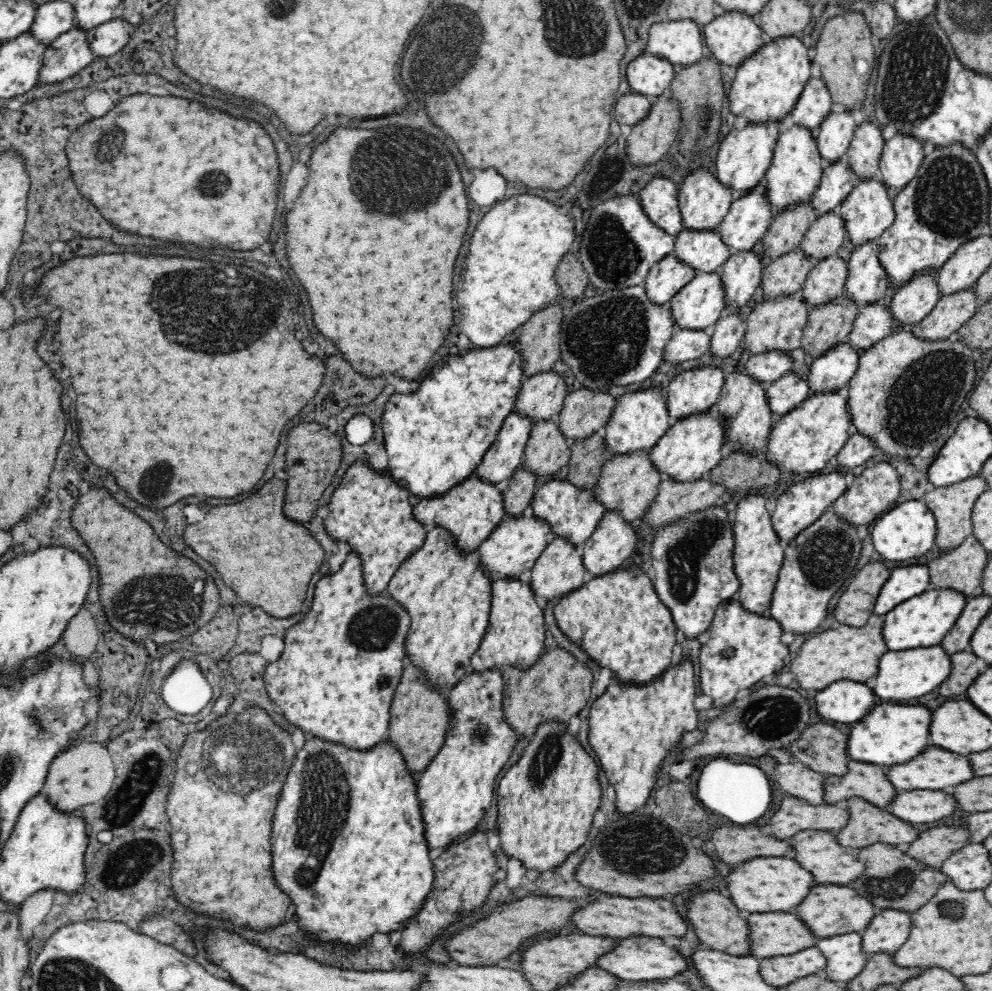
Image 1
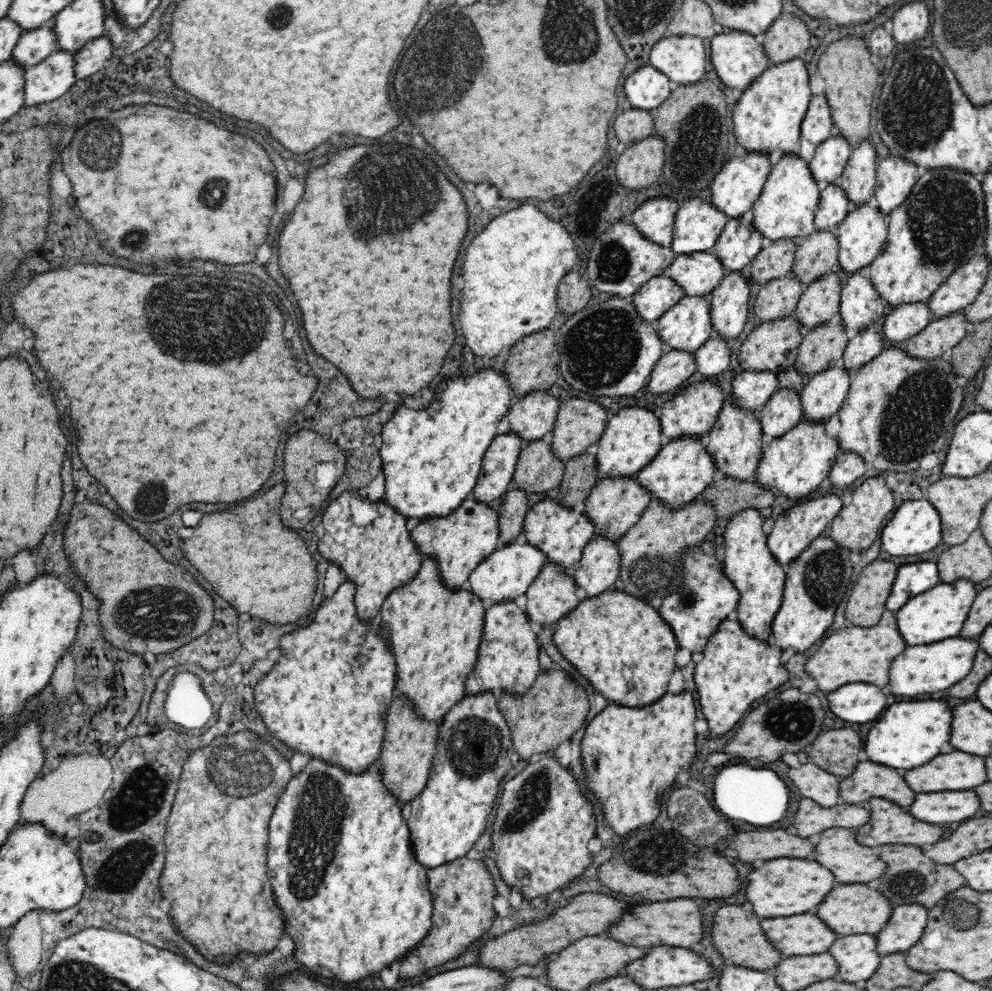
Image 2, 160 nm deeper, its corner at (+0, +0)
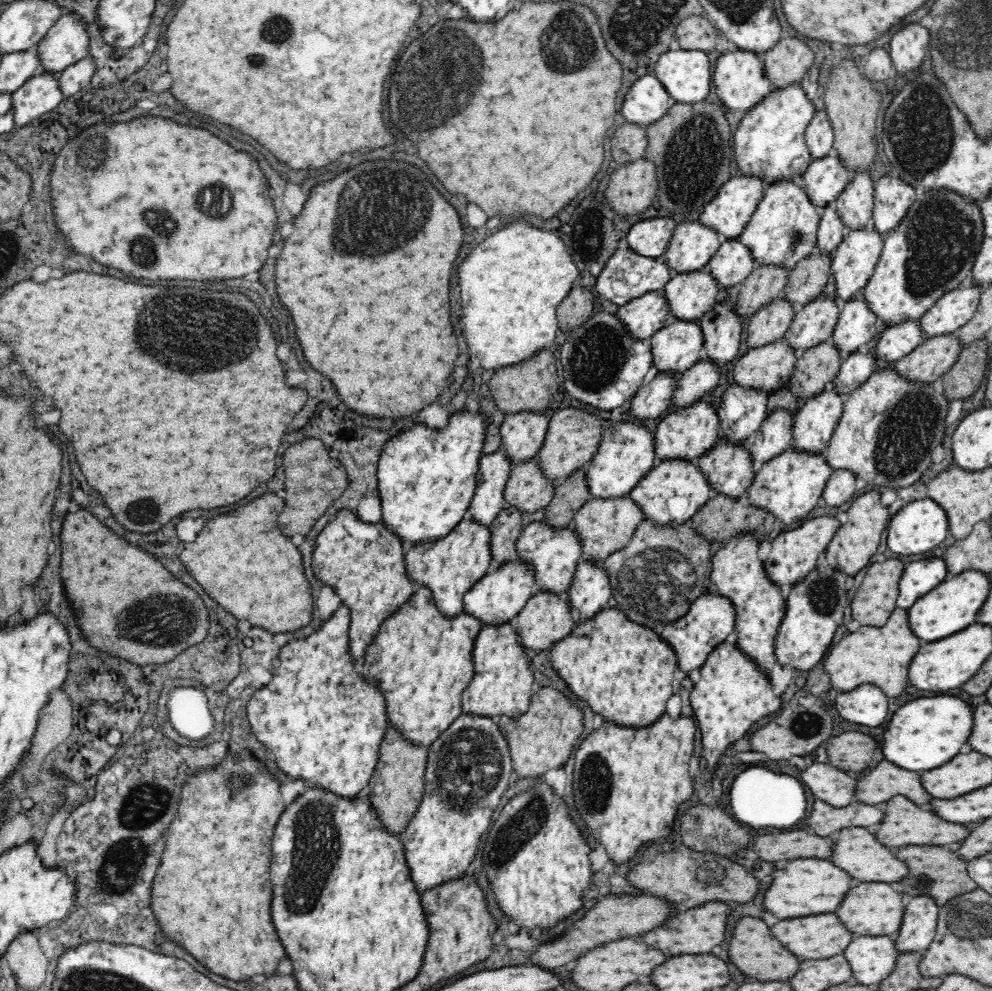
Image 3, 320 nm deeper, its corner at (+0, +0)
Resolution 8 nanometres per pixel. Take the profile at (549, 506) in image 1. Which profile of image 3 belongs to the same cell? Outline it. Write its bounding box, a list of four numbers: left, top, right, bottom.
[516,522,582,596]

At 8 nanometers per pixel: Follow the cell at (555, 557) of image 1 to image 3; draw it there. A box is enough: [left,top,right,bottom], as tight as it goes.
[512,591,576,658]

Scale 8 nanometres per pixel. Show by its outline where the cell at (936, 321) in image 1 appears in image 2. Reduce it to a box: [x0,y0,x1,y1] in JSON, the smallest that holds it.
[902,311,970,359]

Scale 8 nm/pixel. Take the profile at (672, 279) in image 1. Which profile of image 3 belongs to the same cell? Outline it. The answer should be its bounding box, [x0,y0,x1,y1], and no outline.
[614,291,670,341]

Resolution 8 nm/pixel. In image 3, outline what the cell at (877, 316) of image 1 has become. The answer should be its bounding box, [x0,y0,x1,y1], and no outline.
[830,351,878,401]

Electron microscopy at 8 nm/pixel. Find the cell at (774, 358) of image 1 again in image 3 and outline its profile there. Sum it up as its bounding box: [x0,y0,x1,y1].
[716,384,768,445]

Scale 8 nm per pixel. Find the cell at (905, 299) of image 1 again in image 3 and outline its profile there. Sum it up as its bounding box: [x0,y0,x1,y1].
[872,321,925,367]

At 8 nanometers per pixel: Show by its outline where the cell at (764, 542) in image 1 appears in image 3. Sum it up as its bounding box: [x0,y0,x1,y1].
[711,535,786,682]

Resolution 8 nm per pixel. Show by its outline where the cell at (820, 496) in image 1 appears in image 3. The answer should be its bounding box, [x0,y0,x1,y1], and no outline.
[763,516,841,588]

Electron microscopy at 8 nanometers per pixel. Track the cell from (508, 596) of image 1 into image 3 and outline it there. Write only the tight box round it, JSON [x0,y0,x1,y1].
[461,623,534,720]

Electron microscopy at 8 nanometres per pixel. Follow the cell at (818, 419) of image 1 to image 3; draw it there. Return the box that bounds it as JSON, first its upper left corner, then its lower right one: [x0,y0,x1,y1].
[746,446,833,528]

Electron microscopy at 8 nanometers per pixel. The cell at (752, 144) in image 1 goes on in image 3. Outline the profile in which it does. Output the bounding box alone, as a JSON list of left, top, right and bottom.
[699,175,765,241]

